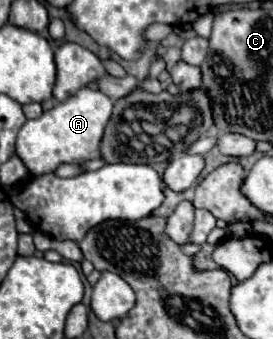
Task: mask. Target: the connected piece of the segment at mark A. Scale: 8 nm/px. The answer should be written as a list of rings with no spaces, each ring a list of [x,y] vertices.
[[[83,87],[71,99],[45,111],[39,119],[27,121],[17,135],[17,155],[31,175],[39,177],[57,171],[63,163],[85,163],[99,159],[99,143],[107,121],[111,119],[113,101],[97,89]]]

